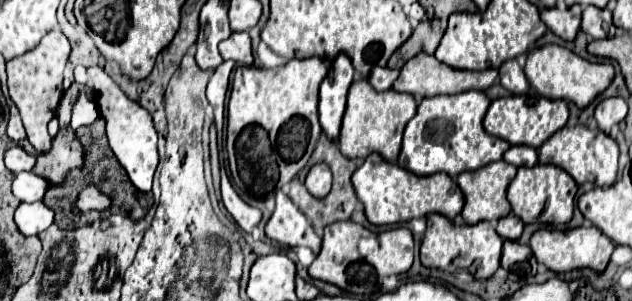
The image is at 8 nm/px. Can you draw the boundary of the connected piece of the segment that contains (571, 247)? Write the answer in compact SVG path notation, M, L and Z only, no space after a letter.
M576 227L568 231L540 229L532 235L530 249L534 257L538 259L538 263L546 265L554 273L566 273L572 269L592 269L592 271L602 273L610 261L614 243L608 241L608 237L604 237L604 233L600 233L600 229L596 227Z

